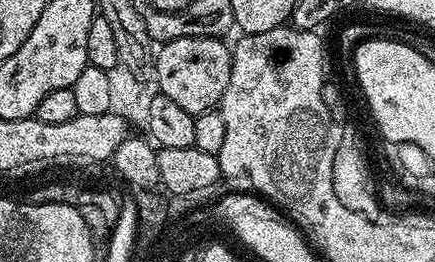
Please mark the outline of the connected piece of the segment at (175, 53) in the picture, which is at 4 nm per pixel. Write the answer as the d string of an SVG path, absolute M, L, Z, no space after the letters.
M179 37L179 41L160 44L155 55L156 90L171 97L171 101L187 109L187 113L194 117L214 110L227 91L227 81L231 81L233 53L230 44L225 42L224 38Z

